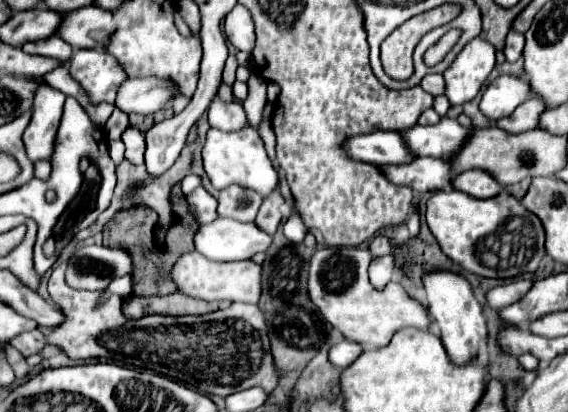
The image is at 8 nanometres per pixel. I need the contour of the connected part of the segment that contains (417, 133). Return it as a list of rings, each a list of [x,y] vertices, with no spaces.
[[[441,117],[437,125],[415,125],[399,133],[405,139],[409,151],[417,157],[449,157],[459,151],[459,145],[465,141],[467,131],[449,117]]]

